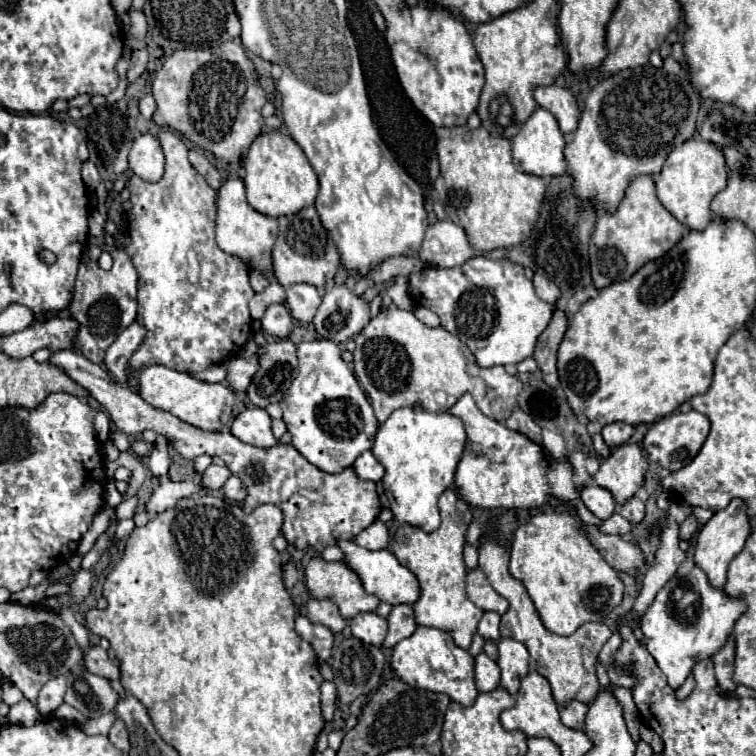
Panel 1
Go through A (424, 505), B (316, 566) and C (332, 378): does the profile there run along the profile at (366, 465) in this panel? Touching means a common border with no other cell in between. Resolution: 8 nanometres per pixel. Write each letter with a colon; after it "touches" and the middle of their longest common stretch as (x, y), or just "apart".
A: touches (379, 463)
B: apart
C: touches (359, 455)

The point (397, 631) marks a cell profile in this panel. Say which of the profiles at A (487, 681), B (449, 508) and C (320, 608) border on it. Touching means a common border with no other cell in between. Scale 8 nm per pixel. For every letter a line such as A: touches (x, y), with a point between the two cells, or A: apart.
A: apart
B: touches (413, 615)
C: apart

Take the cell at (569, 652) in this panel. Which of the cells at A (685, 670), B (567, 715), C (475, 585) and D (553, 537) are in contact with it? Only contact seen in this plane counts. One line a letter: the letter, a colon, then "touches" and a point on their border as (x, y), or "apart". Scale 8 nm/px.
A: apart
B: touches (572, 701)
C: touches (494, 589)
D: touches (535, 606)

